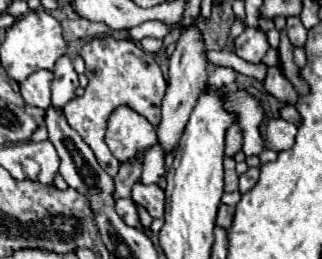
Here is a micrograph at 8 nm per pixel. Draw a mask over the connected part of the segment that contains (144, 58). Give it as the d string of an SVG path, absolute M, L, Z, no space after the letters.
M111 35L107 37L95 37L87 41L81 49L81 57L85 59L87 65L87 79L89 85L85 87L85 93L81 97L71 99L65 107L63 113L69 121L69 125L83 137L83 141L93 149L99 165L109 173L115 175L119 165L115 163L115 157L111 155L107 143L105 143L105 127L111 111L119 105L129 105L147 121L157 127L161 121L161 99L167 89L167 83L163 79L163 73L157 65L157 61L147 55L139 43L131 39L115 39Z

